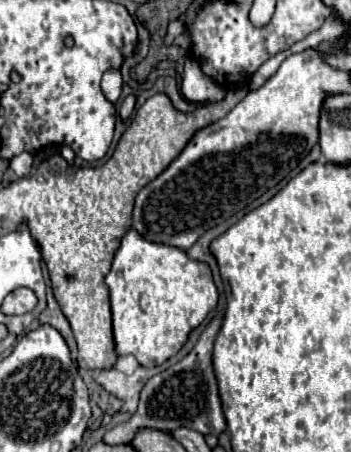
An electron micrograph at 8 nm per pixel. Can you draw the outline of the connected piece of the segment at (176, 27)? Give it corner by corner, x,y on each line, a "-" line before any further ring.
178,19
172,21
172,23
168,25
168,33
166,33
166,37
164,37
164,43
166,43
166,45
172,45
172,41
174,41
182,31
184,31
184,23
178,21

